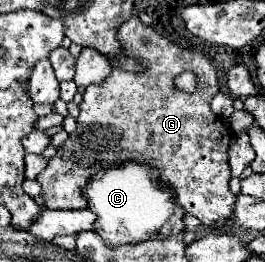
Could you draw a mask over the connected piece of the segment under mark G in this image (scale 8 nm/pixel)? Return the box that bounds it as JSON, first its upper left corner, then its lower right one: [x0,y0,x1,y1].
[37,17,237,231]

